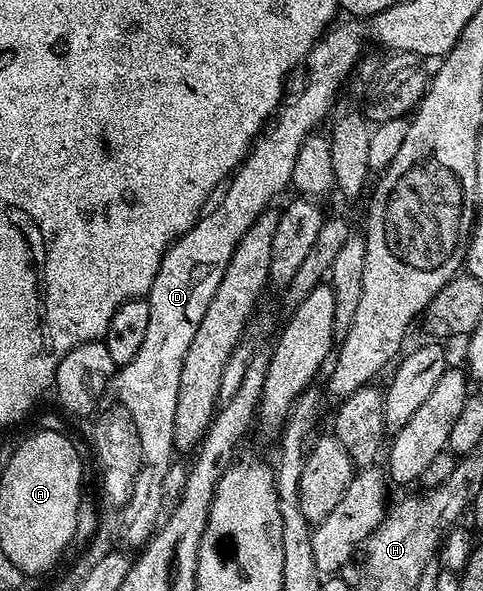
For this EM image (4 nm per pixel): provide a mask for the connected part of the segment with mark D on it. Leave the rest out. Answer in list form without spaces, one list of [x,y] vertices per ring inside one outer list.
[[[349,22],[353,23],[332,26],[312,45],[305,60],[307,72],[303,75],[303,88],[292,95],[290,92],[275,114],[263,124],[251,150],[230,176],[223,200],[200,215],[198,221],[167,248],[157,277],[145,296],[149,304],[145,342],[129,365],[116,370],[110,385],[113,395],[115,391],[114,402],[129,409],[133,415],[141,441],[140,471],[133,485],[131,500],[118,521],[117,539],[120,544],[124,543],[124,548],[142,548],[155,534],[164,514],[163,486],[175,451],[173,416],[177,413],[181,365],[185,365],[189,341],[193,341],[197,325],[201,325],[201,317],[205,317],[205,309],[209,309],[209,301],[213,301],[213,293],[217,293],[217,285],[221,285],[225,265],[229,265],[229,257],[233,257],[237,241],[245,237],[245,229],[249,229],[249,225],[253,225],[253,221],[257,221],[257,217],[274,204],[271,202],[283,190],[291,187],[293,165],[297,162],[297,153],[301,153],[301,145],[318,128],[315,126],[330,116],[340,98],[339,90],[344,90],[356,63],[364,54],[363,31],[358,22]]]

